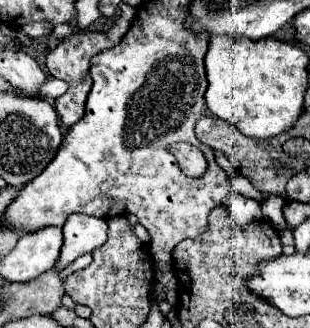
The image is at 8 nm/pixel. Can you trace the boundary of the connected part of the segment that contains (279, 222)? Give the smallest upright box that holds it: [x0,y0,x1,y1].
[261,195,287,231]

